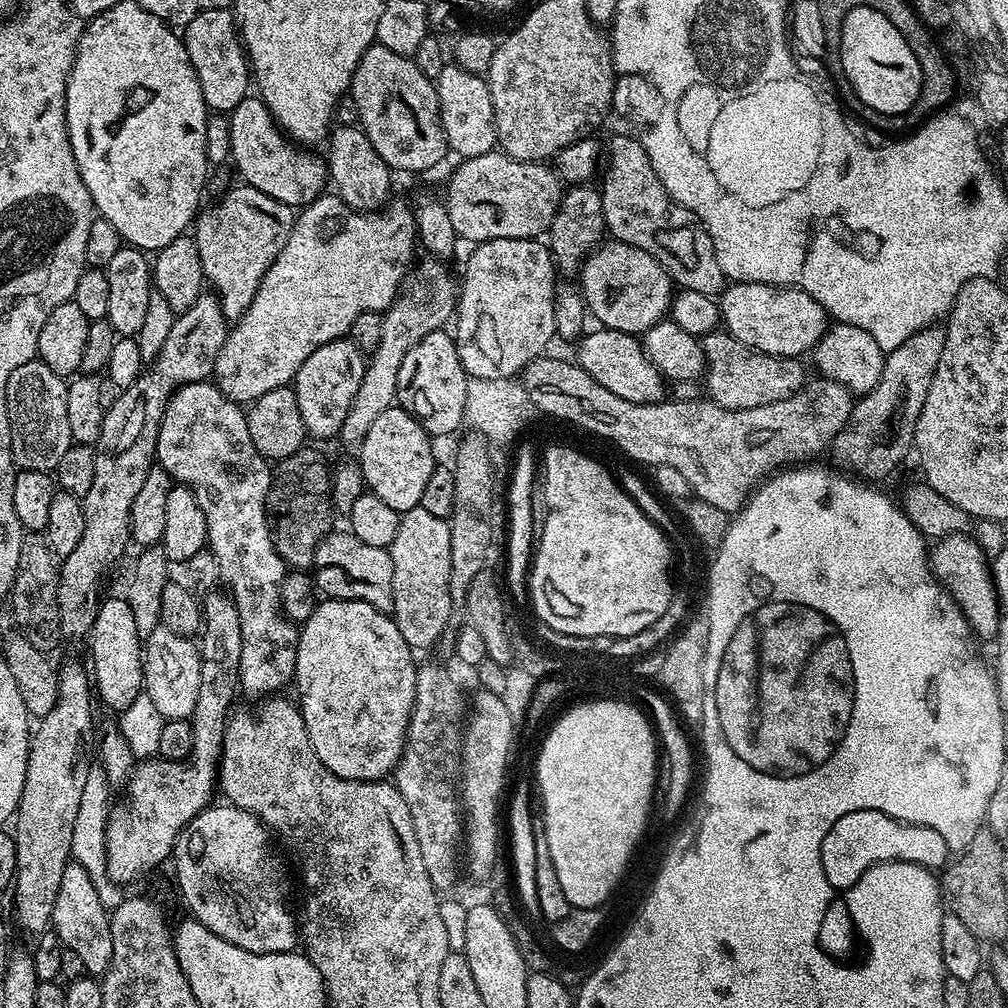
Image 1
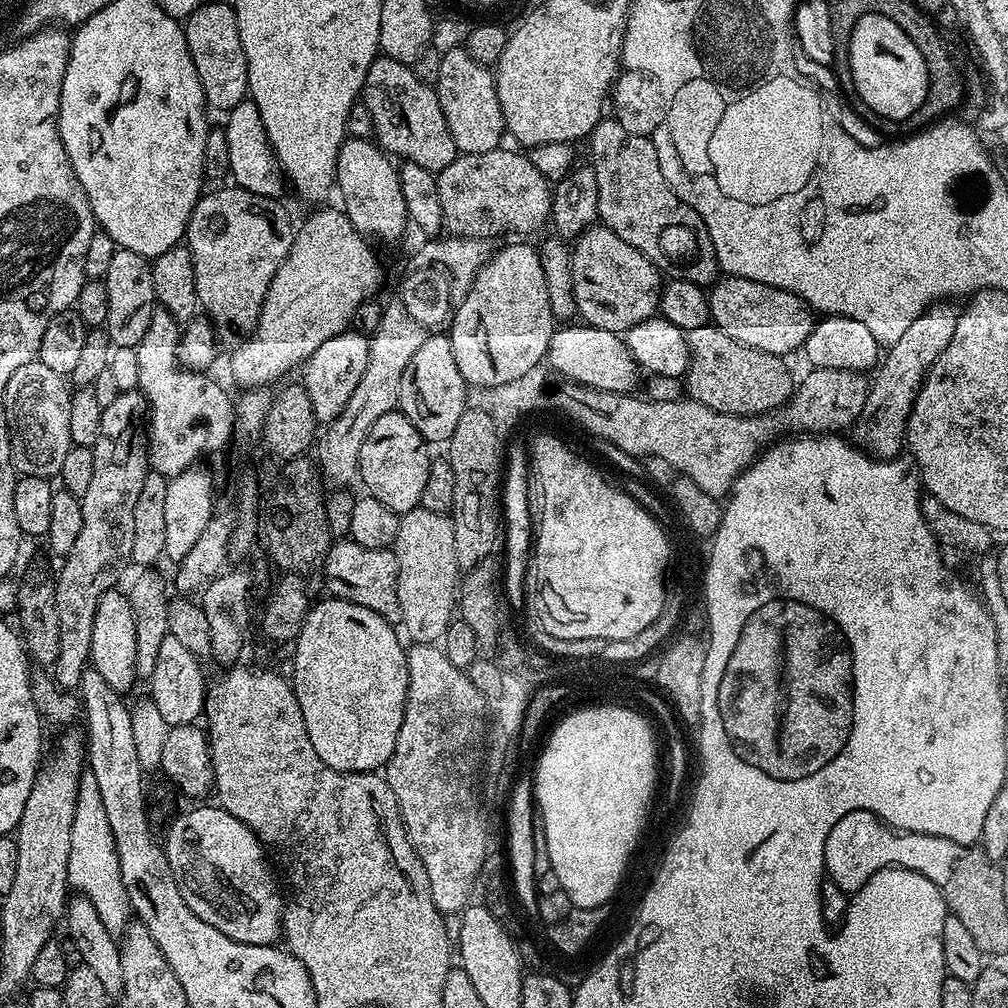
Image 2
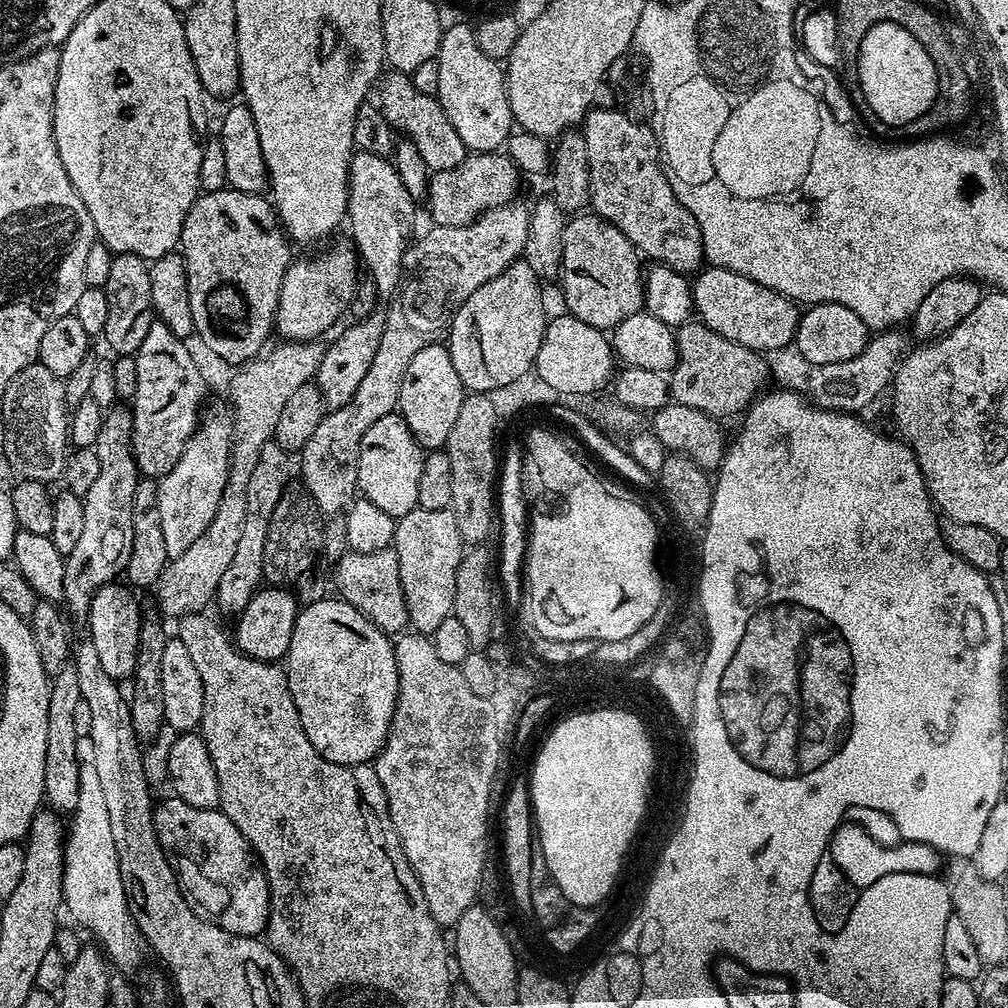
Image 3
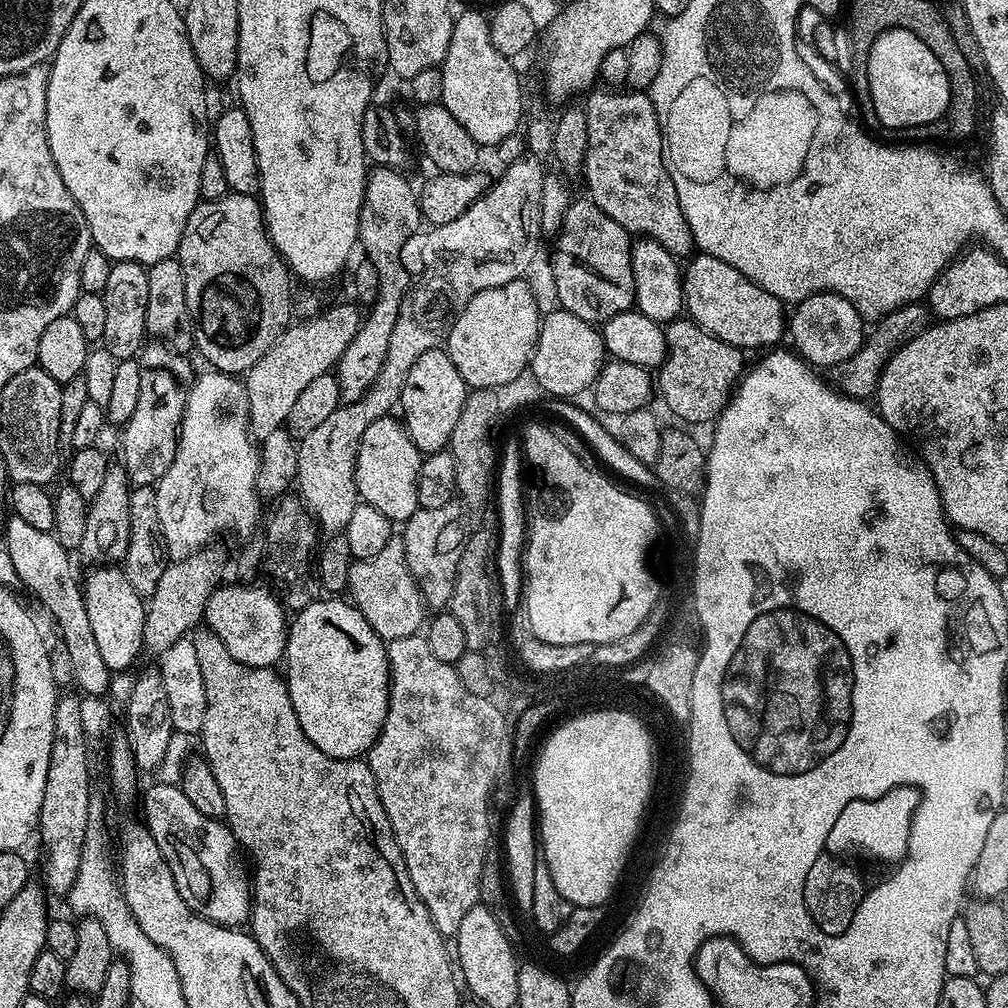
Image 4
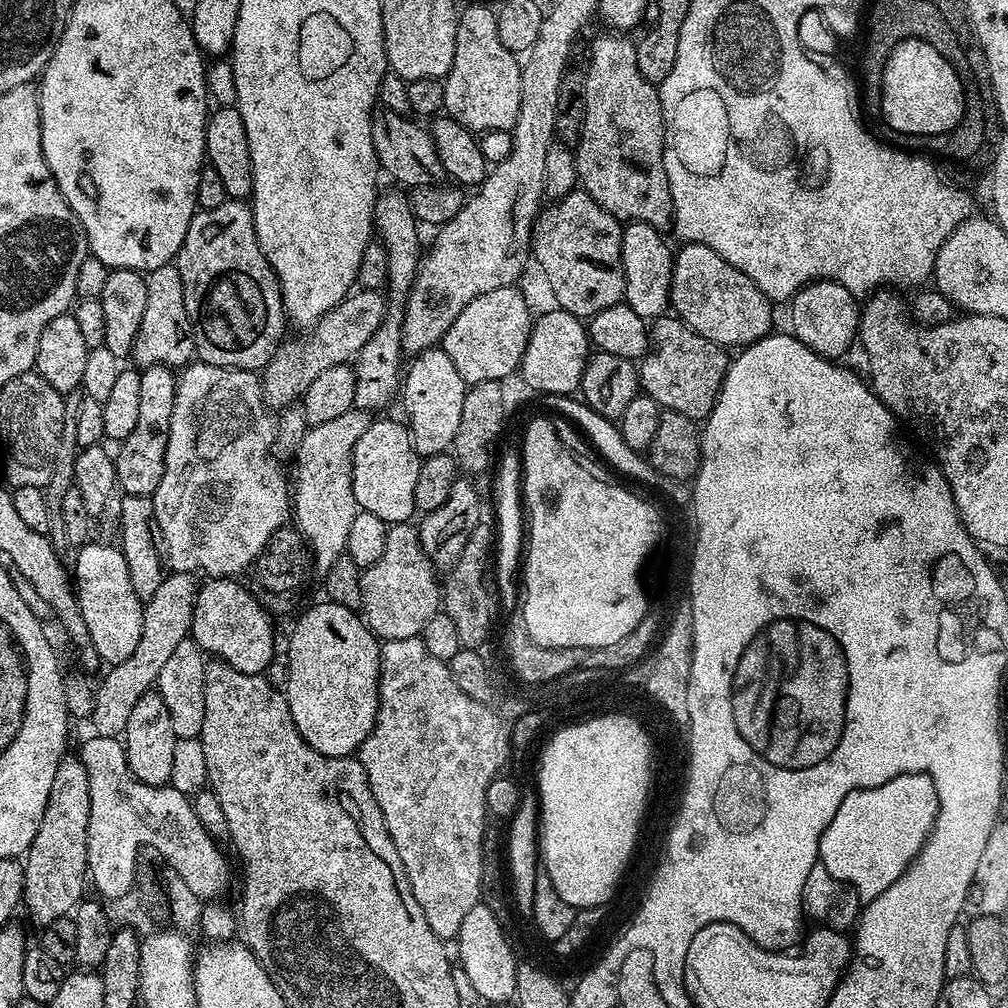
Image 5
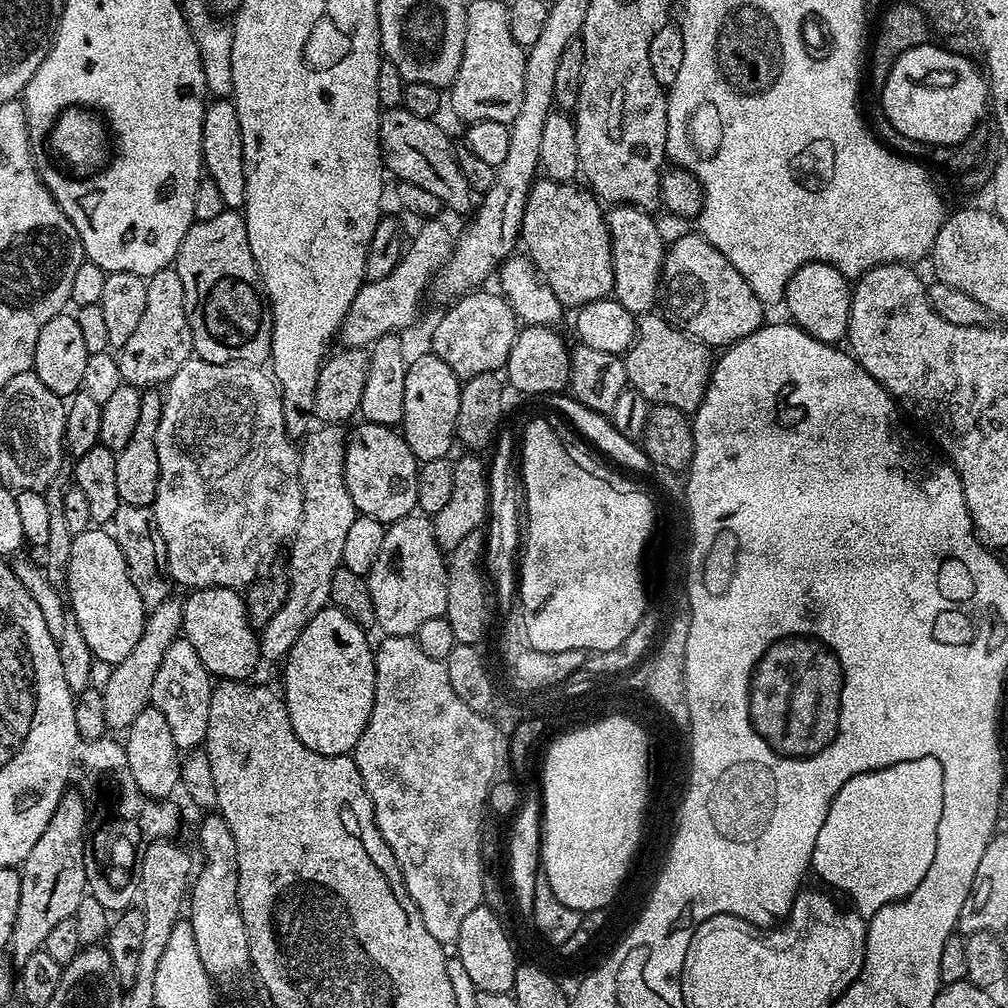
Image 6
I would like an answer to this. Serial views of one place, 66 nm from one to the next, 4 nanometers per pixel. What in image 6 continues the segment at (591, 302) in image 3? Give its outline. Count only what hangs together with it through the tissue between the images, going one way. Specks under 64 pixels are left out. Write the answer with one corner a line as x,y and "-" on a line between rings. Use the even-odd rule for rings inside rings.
536,179
526,198
520,227
520,240
527,258
540,279
554,292
554,297
568,310
609,299
614,286
612,239
605,209
587,187
579,188
578,185
576,182
559,184
557,180

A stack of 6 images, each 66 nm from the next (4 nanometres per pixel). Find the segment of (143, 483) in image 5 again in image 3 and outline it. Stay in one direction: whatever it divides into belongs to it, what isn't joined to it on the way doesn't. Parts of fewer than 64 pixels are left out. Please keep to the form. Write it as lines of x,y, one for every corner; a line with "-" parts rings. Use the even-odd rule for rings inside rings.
153,322
134,357
138,366
138,386
130,401
132,449
136,459
136,468
144,478
159,478
170,474
170,470
174,470
174,462
178,462
186,442
196,433
202,419
200,403
204,400
204,376
200,373
191,350
184,344
187,343
181,337
175,336
164,324

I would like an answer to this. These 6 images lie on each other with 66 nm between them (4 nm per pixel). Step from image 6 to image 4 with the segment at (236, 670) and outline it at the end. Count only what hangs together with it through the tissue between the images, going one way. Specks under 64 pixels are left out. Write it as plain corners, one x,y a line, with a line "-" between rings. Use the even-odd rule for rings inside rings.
224,582
210,594
204,610
203,623
207,631
213,632
222,646
226,646
230,658
251,668
276,668
284,660
288,645
289,613
279,595
267,590
242,588
238,584

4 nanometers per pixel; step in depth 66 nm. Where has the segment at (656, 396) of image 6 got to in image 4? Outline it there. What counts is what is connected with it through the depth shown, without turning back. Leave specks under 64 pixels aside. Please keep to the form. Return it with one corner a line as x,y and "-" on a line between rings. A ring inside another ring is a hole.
677,318
664,328
664,337
668,353
663,364
660,365
654,376
654,384
658,389
658,396
664,399
664,404
685,425
708,424
711,425
716,417
724,411
728,401
732,399
740,377
746,371
744,364
745,353
741,349
730,346
708,332
702,331
698,325
687,318

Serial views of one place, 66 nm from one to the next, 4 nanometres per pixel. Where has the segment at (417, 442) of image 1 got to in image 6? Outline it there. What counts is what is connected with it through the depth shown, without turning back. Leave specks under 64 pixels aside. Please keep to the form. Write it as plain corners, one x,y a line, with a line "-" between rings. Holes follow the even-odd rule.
360,422
347,437
344,446
346,490
354,498
361,516
369,516
385,526
413,515
416,506
416,469
418,461
403,435
387,424

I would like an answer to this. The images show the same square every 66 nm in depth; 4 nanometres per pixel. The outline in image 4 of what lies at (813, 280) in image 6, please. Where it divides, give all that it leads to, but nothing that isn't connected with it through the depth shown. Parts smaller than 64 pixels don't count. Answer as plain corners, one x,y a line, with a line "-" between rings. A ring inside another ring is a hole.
819,292
810,294
810,298
799,301
793,308
796,309
793,312
791,309
786,324
790,340
792,336
791,347
817,369
830,370
836,364
846,362
864,345
866,321
846,298
833,292

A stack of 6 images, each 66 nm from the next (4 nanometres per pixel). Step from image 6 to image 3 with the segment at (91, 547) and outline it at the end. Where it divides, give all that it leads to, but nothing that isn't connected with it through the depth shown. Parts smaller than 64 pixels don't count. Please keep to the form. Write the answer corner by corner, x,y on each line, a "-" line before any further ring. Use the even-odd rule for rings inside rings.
113,582
96,591
90,602
86,621
89,632
87,635
92,641
94,650
98,650
98,658
102,662
106,674
110,674
110,678
114,678
118,682
124,682
124,679
127,681
135,670
142,621
139,602
127,592
129,589
123,583
121,584
120,582

